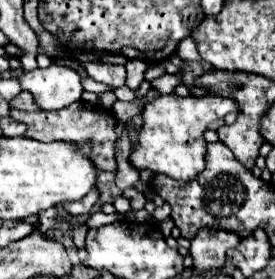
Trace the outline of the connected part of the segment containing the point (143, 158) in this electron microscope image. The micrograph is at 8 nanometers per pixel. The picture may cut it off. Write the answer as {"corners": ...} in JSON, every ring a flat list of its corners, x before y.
{"corners":[[160,94,142,108,142,126,138,134,136,150,130,156,130,162,138,170,152,170,168,174,174,180,190,182,204,170,204,154,206,140,204,130,214,120,224,120,228,112,236,110,236,102,230,98,220,98,212,94,204,96,186,96,180,98,176,94]]}

